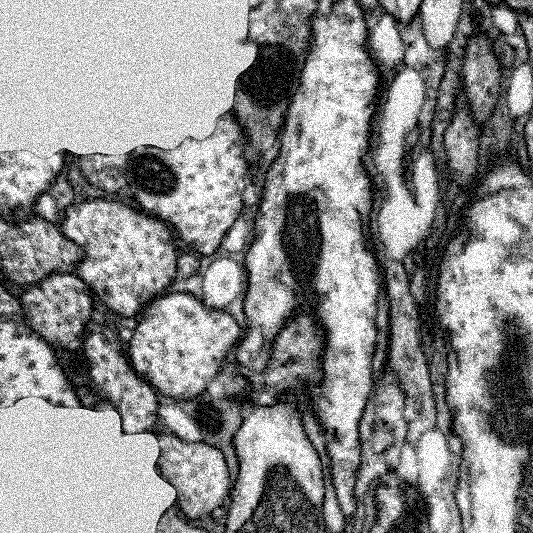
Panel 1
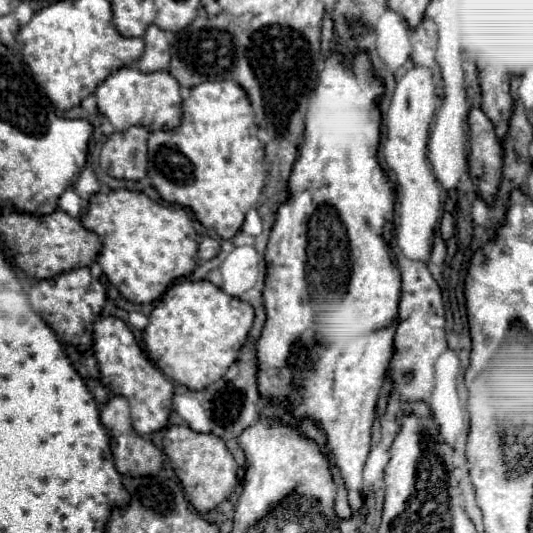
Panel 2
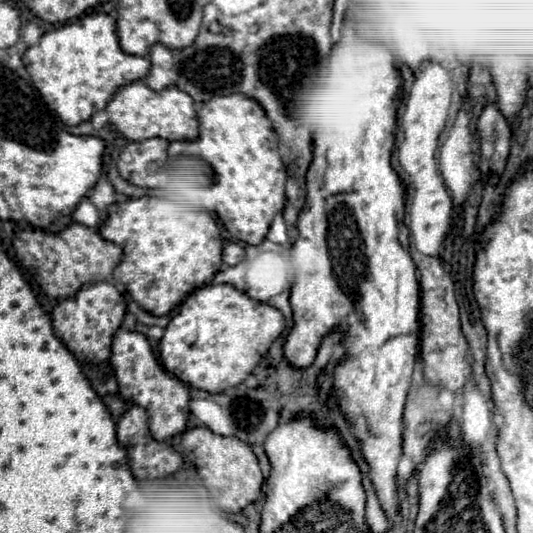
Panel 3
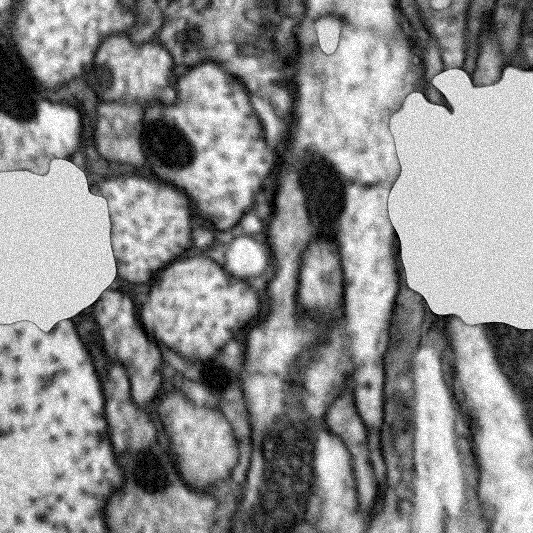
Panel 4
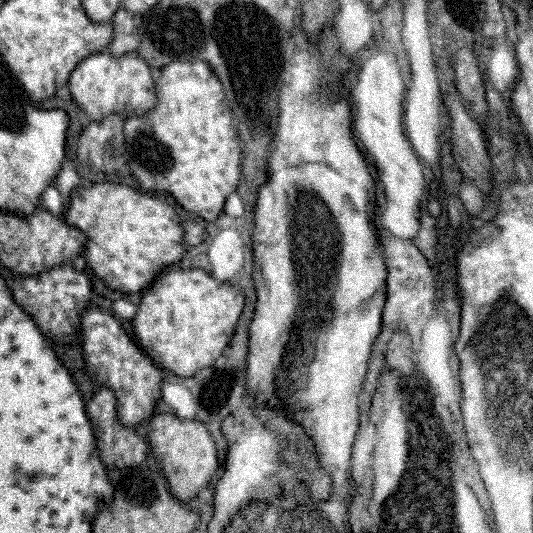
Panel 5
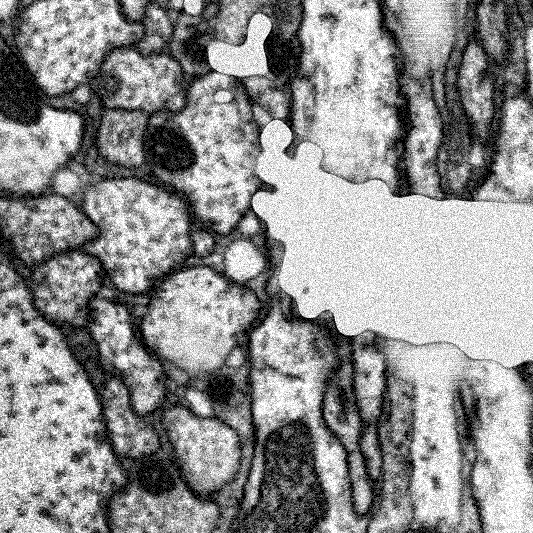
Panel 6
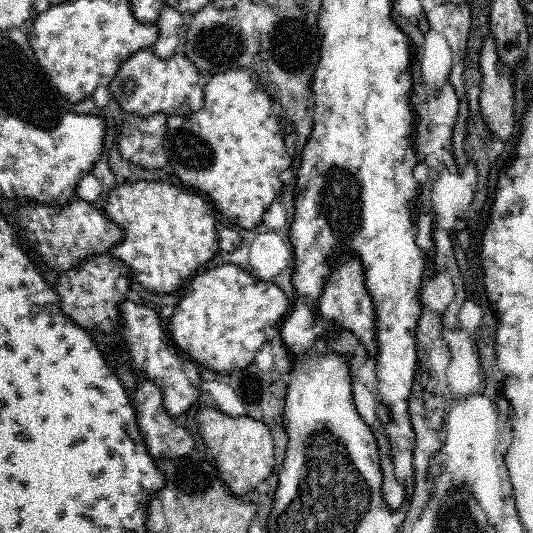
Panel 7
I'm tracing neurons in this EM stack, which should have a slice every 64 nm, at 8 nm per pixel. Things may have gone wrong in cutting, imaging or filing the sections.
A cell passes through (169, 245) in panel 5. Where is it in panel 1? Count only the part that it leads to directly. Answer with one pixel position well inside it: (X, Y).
(129, 258)

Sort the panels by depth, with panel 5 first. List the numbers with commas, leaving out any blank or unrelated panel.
5, 2, 3, 1, 7, 6, 4

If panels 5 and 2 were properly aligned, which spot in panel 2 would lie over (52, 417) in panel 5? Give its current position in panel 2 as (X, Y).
(66, 425)

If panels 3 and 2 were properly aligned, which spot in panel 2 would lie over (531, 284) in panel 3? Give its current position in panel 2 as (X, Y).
(520, 292)

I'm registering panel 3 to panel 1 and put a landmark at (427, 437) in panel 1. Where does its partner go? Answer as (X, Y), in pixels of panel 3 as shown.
(469, 413)

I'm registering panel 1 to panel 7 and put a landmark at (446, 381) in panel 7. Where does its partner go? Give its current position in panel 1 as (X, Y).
(397, 410)

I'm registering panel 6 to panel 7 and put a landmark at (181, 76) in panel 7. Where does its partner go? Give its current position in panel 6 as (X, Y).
(164, 79)

